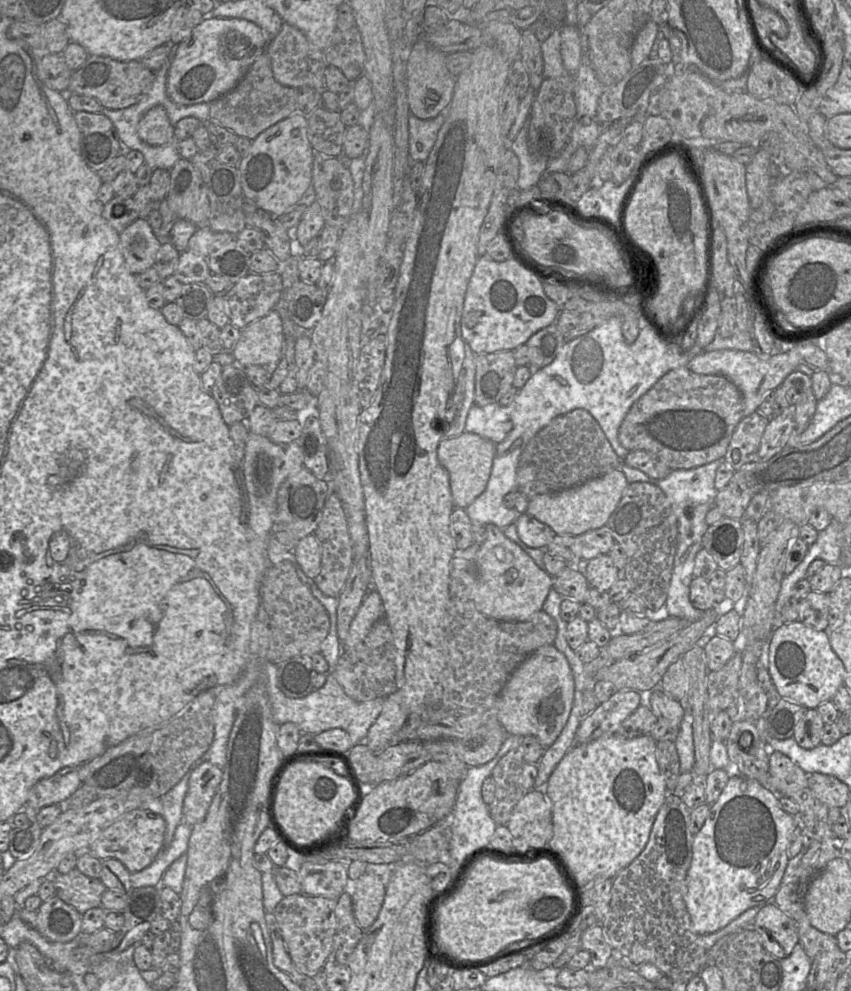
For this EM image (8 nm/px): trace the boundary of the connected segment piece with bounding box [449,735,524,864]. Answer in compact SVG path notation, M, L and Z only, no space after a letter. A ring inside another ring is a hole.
M508 735L494 759L486 764L468 768L463 775L458 787L456 801L450 814L451 840L449 855L453 864L459 864L471 852L489 844L497 825L491 818L488 807L483 801L481 787L484 780L491 775L497 762L511 749L517 747L522 737L524 736Z

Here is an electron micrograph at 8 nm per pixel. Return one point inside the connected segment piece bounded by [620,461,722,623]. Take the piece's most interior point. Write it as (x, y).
(691, 492)

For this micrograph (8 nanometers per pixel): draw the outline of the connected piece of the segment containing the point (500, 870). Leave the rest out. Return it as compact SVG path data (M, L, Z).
M488 856L477 860L470 868L461 889L438 906L436 939L439 951L450 959L475 961L496 955L508 945L532 940L559 926L569 915L572 896L553 861L542 858L533 862L503 862Z

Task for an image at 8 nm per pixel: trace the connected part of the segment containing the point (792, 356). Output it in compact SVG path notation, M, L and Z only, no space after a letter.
M793 347L790 351L765 355L752 351L721 349L701 350L688 362L687 368L697 374L720 375L729 379L741 392L744 402L744 416L757 411L766 396L781 386L784 379L801 364L801 356Z

